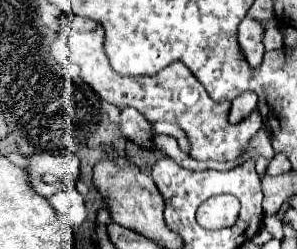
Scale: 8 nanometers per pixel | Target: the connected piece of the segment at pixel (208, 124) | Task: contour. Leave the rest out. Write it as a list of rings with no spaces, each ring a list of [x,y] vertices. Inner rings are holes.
[[[61,16],[61,34],[69,44],[69,60],[79,66],[81,78],[109,104],[137,108],[147,120],[179,124],[191,140],[191,156],[195,160],[235,160],[249,138],[261,128],[263,119],[259,112],[251,112],[239,124],[229,124],[227,114],[231,102],[213,102],[201,82],[181,64],[161,70],[155,76],[119,76],[111,70],[103,52],[103,28],[83,16]]]

